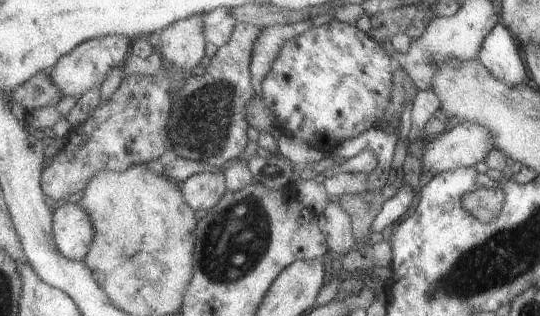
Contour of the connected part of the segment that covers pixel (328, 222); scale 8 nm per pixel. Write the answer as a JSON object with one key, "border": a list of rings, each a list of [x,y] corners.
{"border":[[[330,198],[324,213],[320,213],[320,215],[322,215],[320,217],[321,228],[329,241],[332,252],[343,257],[357,248],[350,217],[336,199]]]}

